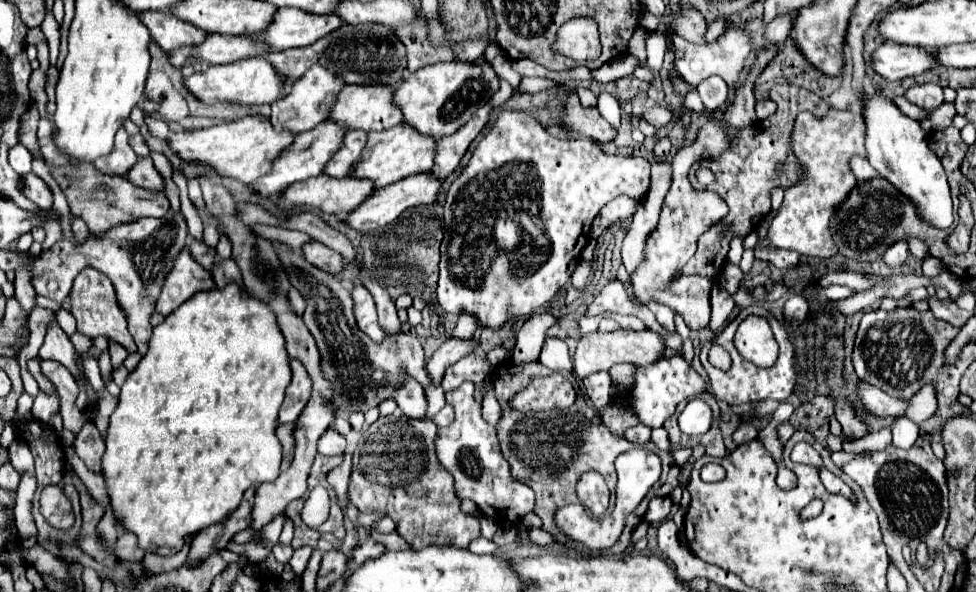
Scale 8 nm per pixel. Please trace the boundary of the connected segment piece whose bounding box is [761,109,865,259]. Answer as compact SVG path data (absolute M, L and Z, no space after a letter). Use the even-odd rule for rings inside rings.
M829 109L827 117L819 119L811 113L799 113L791 135L793 151L805 169L805 179L785 191L781 211L771 221L771 227L761 241L761 247L795 249L805 257L829 259L837 253L835 243L829 235L829 219L833 209L847 197L855 187L857 179L849 169L851 155L865 155L865 123L857 111Z

